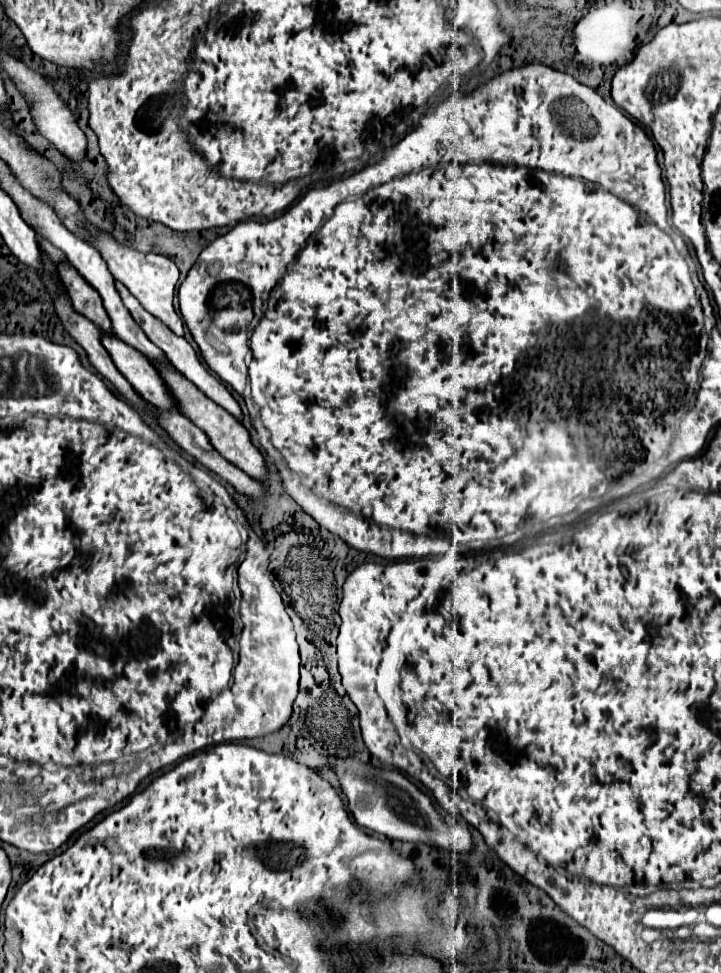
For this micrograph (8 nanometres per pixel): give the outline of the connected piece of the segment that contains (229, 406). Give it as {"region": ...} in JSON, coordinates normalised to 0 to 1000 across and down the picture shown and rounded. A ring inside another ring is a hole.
{"region":[[[160,289],[160,295],[162,295],[162,301],[168,303],[168,307],[171,307],[171,311],[173,311],[173,316],[179,318],[179,322],[182,322],[182,326],[196,334],[196,338],[201,340],[201,344],[234,367],[234,371],[240,373],[240,377],[245,379],[245,381],[251,381],[265,394],[270,394],[293,412],[298,412],[301,416],[307,416],[312,422],[318,422],[320,427],[326,427],[329,431],[334,431],[337,427],[334,427],[334,418],[331,418],[331,414],[323,410],[323,406],[315,402],[315,398],[298,387],[298,385],[293,385],[290,383],[290,379],[284,379],[284,375],[276,371],[276,367],[273,367],[273,363],[268,361],[268,357],[254,348],[254,346],[245,346],[232,334],[226,334],[223,330],[218,330],[218,326],[212,326],[209,322],[204,322],[198,316],[196,316],[196,311],[179,301],[179,297],[173,297],[173,293],[168,291],[168,289]]]}

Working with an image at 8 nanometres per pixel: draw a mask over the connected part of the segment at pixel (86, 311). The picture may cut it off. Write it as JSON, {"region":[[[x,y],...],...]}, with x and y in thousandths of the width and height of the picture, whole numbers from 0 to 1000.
{"region":[[[87,270],[85,274],[79,274],[82,279],[82,287],[93,297],[93,303],[98,305],[98,311],[104,316],[107,322],[123,326],[140,340],[154,342],[154,334],[151,334],[151,326],[140,313],[140,305],[137,301],[107,281],[107,276],[101,272]]]}

